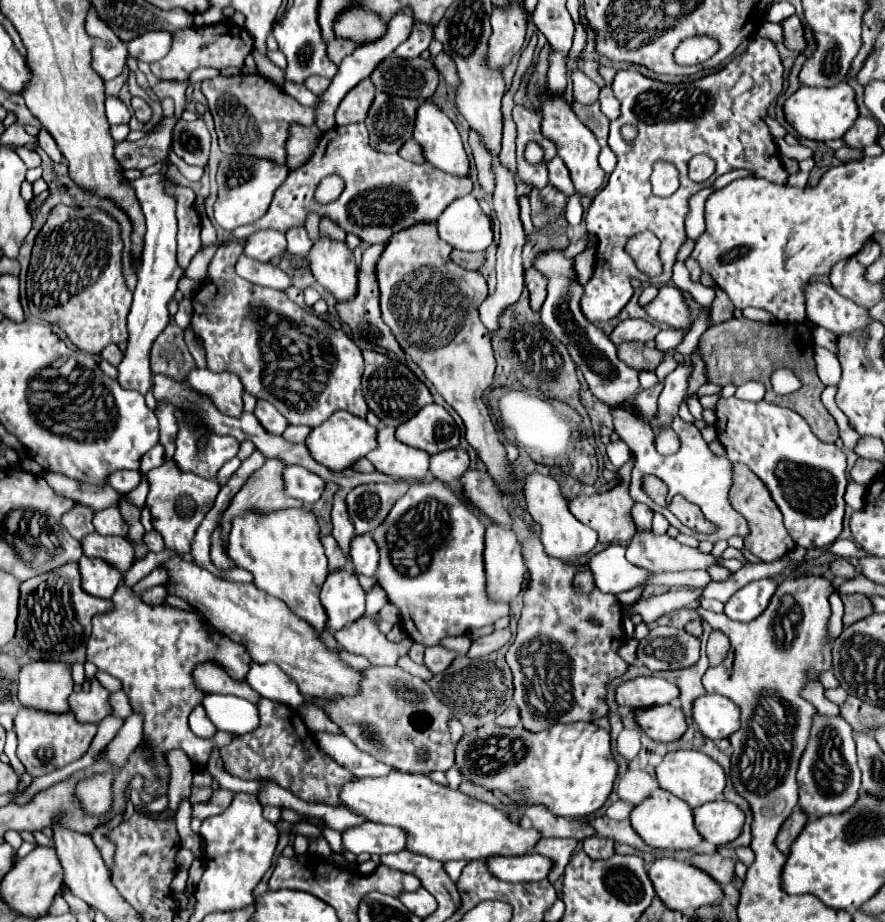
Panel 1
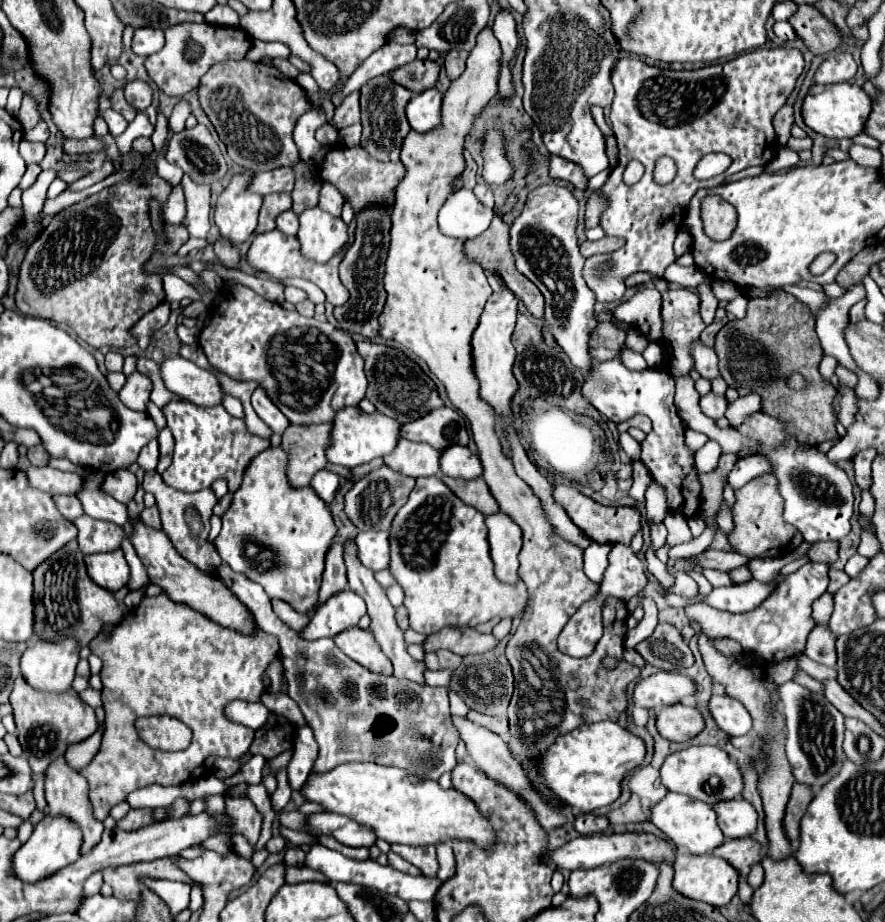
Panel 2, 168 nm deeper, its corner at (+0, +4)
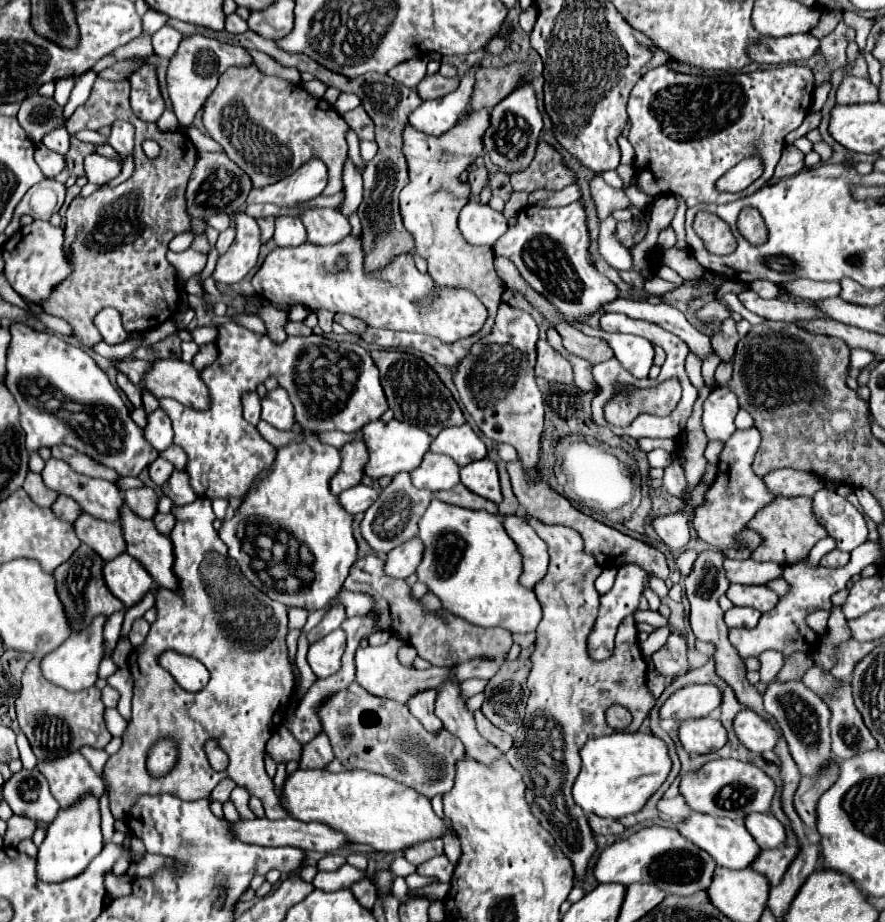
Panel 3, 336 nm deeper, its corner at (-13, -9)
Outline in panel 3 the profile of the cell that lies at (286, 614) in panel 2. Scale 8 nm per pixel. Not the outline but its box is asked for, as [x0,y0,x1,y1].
[288,608,307,628]

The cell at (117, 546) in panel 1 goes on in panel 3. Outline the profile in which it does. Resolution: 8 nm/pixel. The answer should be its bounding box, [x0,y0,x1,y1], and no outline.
[73,512,125,562]

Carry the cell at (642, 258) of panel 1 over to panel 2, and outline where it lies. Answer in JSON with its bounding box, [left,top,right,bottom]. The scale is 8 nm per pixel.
[580,237,625,253]

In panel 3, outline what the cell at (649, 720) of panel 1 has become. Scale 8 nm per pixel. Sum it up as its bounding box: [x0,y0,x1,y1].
[679,718,727,754]

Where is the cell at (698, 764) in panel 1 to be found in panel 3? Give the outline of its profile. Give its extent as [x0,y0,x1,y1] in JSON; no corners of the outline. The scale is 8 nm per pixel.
[681,760,775,820]

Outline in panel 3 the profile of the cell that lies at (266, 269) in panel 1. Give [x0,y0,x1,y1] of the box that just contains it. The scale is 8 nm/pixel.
[217,228,235,254]

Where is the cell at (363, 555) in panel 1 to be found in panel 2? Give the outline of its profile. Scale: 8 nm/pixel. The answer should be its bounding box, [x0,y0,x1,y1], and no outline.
[356,531,390,571]

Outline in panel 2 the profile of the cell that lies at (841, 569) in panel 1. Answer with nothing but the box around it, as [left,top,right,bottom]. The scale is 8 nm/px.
[808,541,838,565]

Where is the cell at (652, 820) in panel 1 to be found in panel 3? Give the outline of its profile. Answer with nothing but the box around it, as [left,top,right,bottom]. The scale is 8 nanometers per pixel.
[679,812,761,868]

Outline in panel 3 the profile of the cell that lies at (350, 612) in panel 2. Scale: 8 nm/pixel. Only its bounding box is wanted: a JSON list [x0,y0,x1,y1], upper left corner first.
[307,630,345,678]

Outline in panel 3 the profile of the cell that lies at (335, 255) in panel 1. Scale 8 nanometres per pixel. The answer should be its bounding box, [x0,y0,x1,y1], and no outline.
[301,208,351,244]

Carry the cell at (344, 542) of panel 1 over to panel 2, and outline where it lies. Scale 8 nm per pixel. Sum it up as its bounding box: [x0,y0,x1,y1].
[344,539,424,683]

